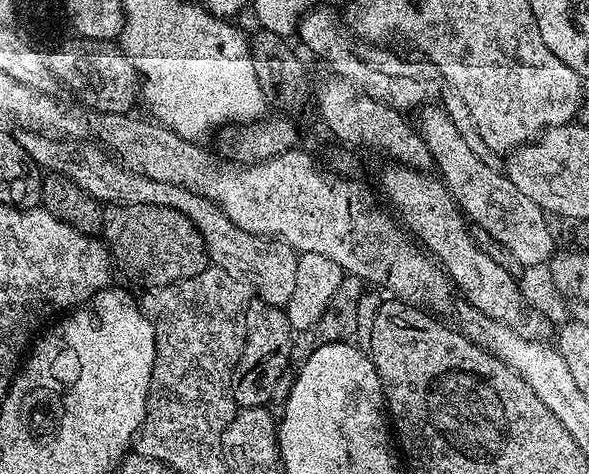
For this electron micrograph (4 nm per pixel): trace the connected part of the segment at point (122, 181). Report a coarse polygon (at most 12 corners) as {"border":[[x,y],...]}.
{"border":[[20,131],[44,173],[104,205],[181,210],[214,267],[285,306],[299,256],[211,200],[131,172],[79,138]]}

